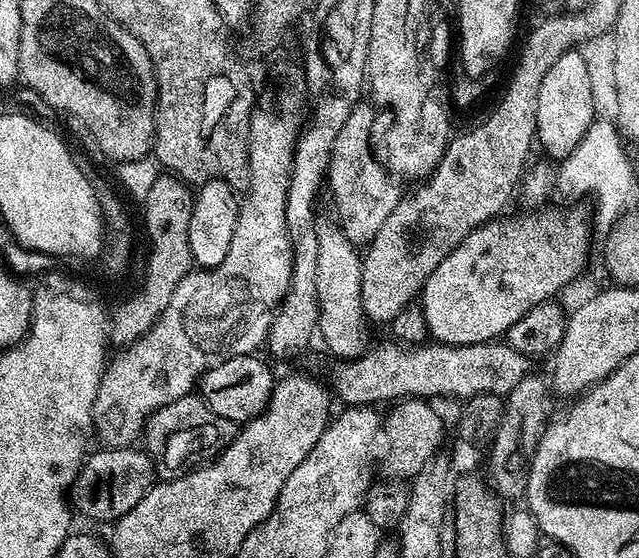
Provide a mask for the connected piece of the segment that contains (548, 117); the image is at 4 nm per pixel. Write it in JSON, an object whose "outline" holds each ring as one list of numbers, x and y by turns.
{"outline":[[572,48,564,55,560,55,560,59,556,59,552,67,548,67,548,75,544,75,544,83,540,83,540,99,536,102,536,131,538,132,536,141,540,149,542,145,543,151,554,160,554,163,561,163,568,155,572,155,572,151,576,151,580,139,584,139,584,131,588,131,588,127,592,127,592,123,596,120,594,81,590,78,590,65,578,52,577,48]]}

